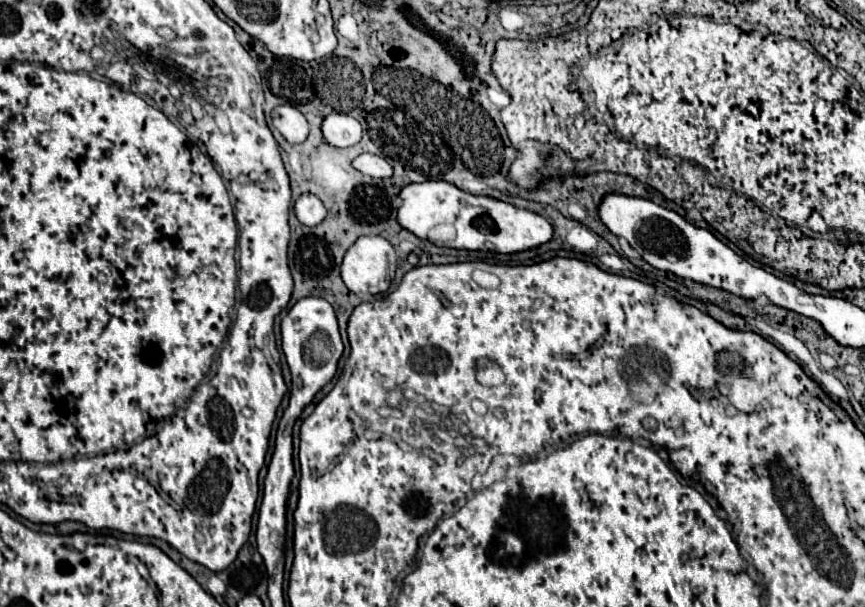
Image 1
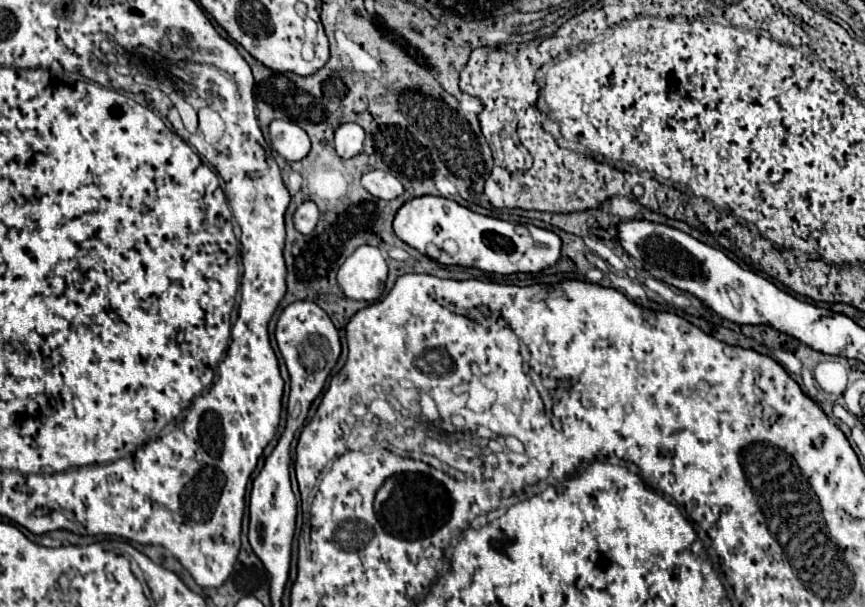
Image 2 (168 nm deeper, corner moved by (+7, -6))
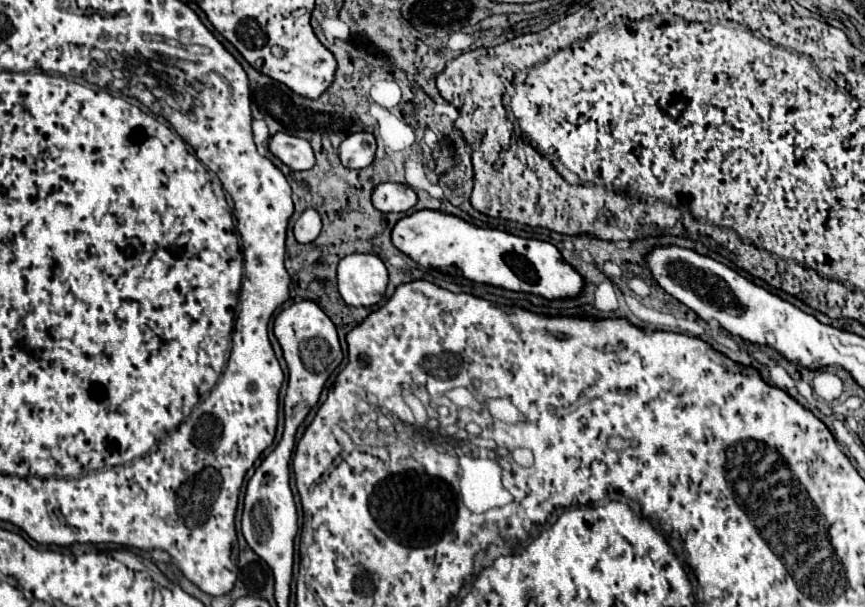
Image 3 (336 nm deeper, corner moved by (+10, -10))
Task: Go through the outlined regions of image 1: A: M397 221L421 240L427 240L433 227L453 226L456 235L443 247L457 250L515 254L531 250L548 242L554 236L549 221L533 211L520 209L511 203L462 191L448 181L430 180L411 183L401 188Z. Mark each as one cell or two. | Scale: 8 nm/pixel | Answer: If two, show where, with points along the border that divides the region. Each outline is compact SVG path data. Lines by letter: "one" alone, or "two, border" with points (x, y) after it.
A: one

